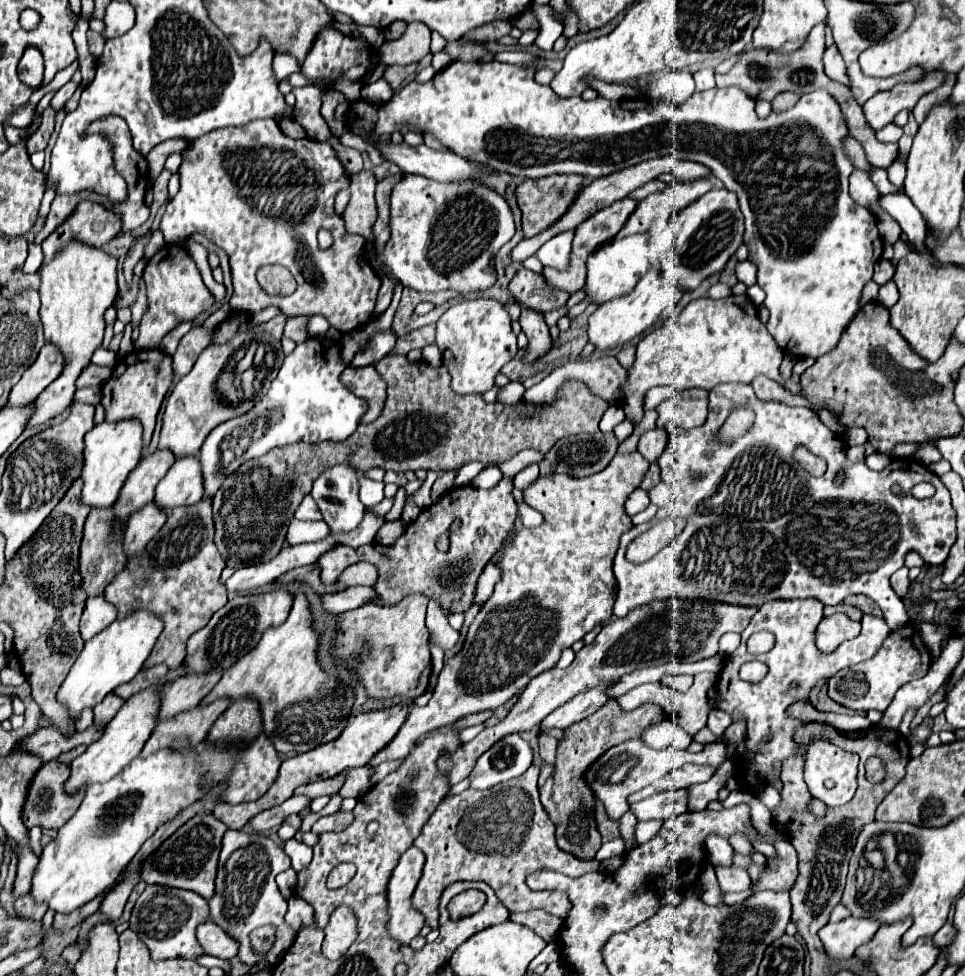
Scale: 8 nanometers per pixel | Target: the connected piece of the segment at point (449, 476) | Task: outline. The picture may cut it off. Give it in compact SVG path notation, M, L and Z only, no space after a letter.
M457 469L441 473L441 477L439 477L439 479L433 483L433 487L431 487L431 499L433 499L433 503L435 503L439 497L443 497L449 489L453 489L455 477L457 477Z

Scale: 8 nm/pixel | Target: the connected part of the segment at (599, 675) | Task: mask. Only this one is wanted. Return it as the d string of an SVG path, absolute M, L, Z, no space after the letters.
M669 597L669 601L651 601L647 607L633 609L623 619L609 619L597 639L591 645L585 645L567 669L555 667L535 677L525 687L519 701L513 705L511 713L503 721L499 721L495 727L483 729L473 741L463 743L451 757L441 757L439 769L443 769L449 775L449 783L455 785L461 779L469 777L477 757L485 753L493 743L509 733L527 731L539 725L543 717L573 699L577 693L591 689L603 681L619 679L641 667L661 665L667 661L695 663L713 657L717 655L717 643L721 635L725 631L743 633L755 613L757 607L753 605L723 605L721 601L687 601L679 597Z

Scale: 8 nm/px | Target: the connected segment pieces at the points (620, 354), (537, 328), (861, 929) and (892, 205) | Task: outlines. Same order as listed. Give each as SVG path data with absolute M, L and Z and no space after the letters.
M627 345L627 347L623 347L621 351L617 351L617 359L619 359L619 363L626 369L633 365L633 361L635 361L635 345Z
M523 309L519 323L523 327L523 333L529 339L527 345L527 363L533 363L539 355L543 355L551 347L551 337L549 337L549 327L545 325L543 313L535 313L533 309Z
M847 917L839 923L827 923L819 931L819 937L829 957L849 959L859 945L871 941L879 927L881 923L871 917Z
M895 193L883 195L879 203L901 225L907 239L915 243L915 247L923 247L923 229L927 229L927 223L923 221L923 215L915 209L911 199L905 197L905 193Z

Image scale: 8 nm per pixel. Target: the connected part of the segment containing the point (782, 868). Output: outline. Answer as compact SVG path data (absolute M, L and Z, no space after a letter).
M771 841L771 845L775 847L777 855L773 859L767 859L759 881L751 885L753 891L789 891L797 879L797 853L793 845L789 845L787 841Z

